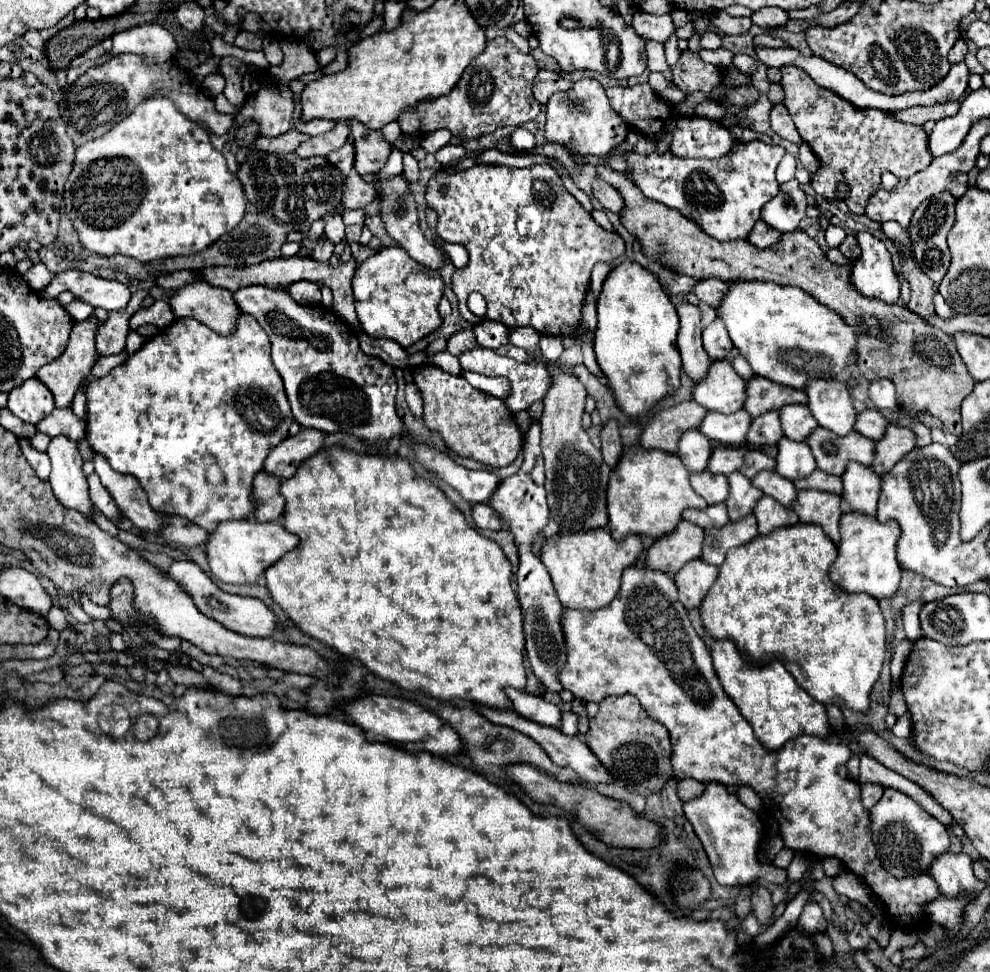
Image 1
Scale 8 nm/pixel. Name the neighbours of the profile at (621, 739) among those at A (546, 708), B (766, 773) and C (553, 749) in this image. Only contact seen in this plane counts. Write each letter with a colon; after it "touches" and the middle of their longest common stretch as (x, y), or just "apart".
A: apart
B: touches (651, 719)
C: touches (599, 760)

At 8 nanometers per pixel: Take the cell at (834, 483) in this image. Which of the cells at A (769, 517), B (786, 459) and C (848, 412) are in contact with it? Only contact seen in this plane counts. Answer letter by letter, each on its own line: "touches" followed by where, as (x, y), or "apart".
A: apart
B: touches (806, 475)
C: apart

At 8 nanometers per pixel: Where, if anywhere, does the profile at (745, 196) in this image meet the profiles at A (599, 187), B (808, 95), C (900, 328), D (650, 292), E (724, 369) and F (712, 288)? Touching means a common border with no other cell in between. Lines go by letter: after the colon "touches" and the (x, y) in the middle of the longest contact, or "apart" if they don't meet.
A: apart
B: apart
C: touches (682, 214)
D: apart
E: apart
F: apart

